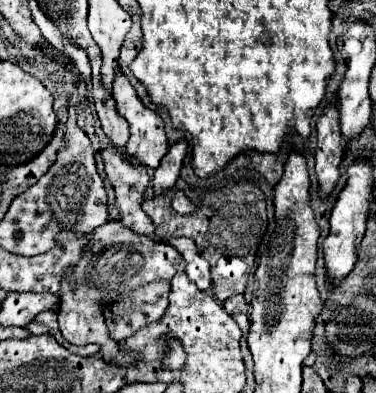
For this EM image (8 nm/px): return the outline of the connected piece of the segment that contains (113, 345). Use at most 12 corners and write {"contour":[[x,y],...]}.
{"contour":[[105,222],[61,280],[59,330],[105,362],[139,354],[109,336],[103,306],[171,280],[169,242]]}

